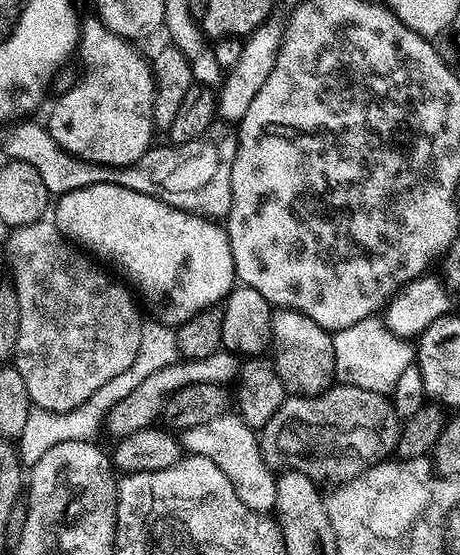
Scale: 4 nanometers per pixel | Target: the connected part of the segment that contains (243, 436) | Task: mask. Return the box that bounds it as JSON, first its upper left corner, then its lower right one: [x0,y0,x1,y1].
[179,413,276,513]

